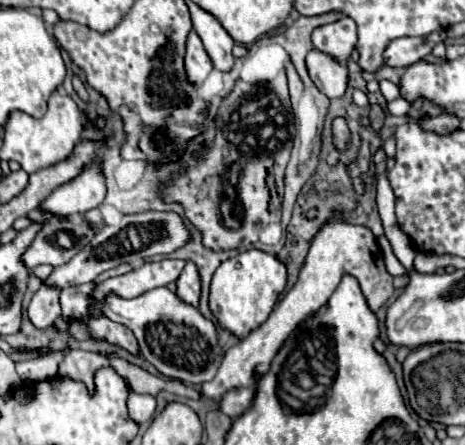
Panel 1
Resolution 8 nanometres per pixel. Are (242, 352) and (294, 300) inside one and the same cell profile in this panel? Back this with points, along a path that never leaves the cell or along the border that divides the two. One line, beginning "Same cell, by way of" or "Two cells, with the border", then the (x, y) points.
Same cell, by way of (258, 340)

